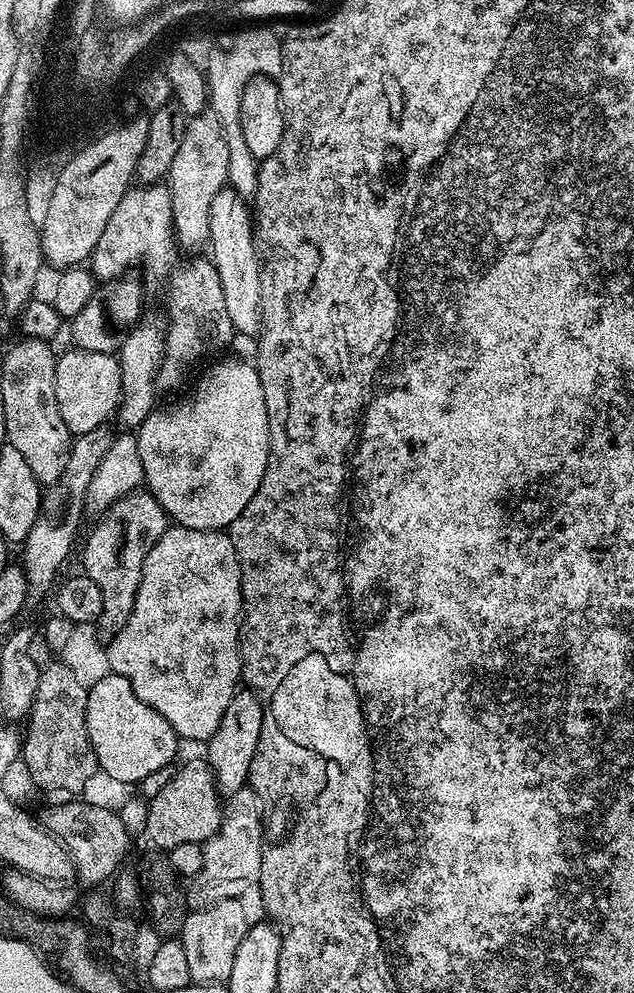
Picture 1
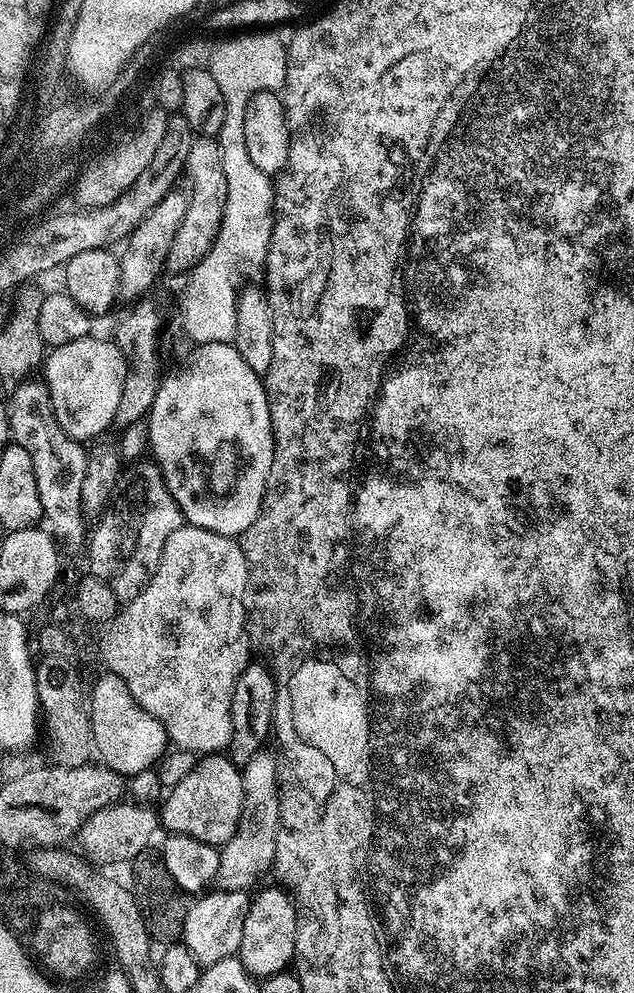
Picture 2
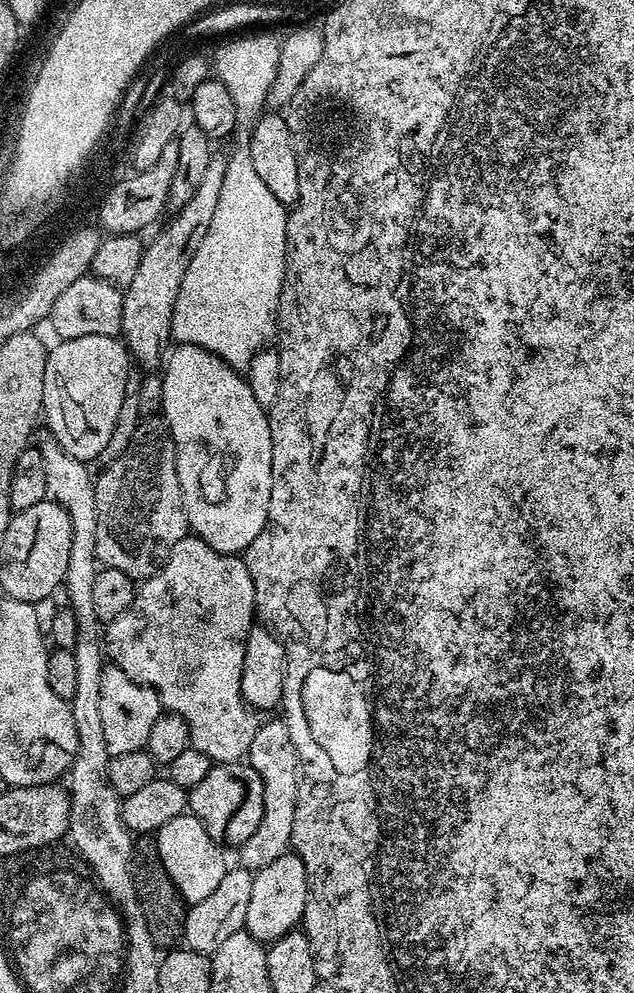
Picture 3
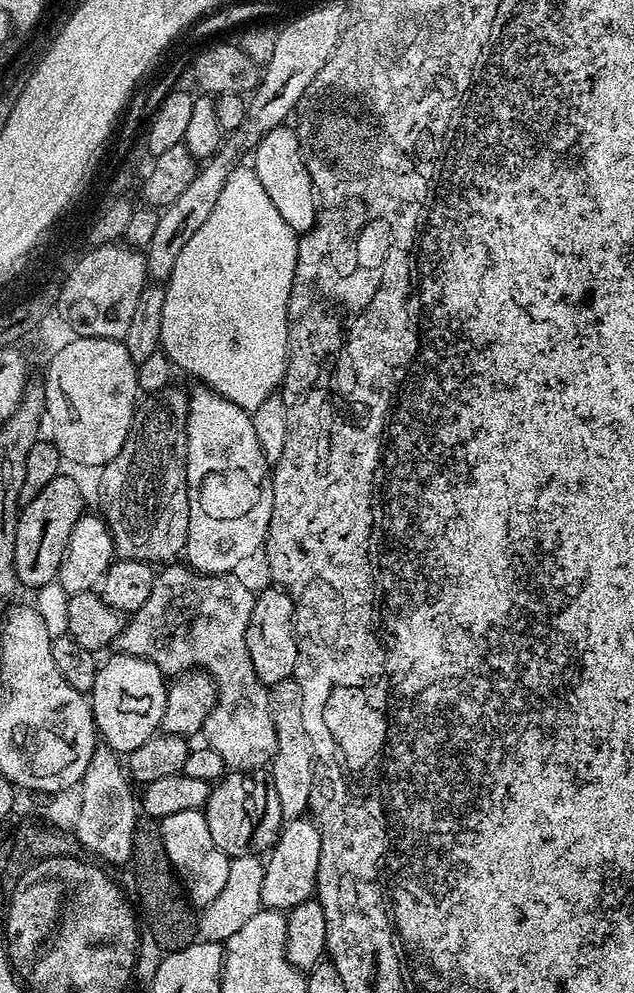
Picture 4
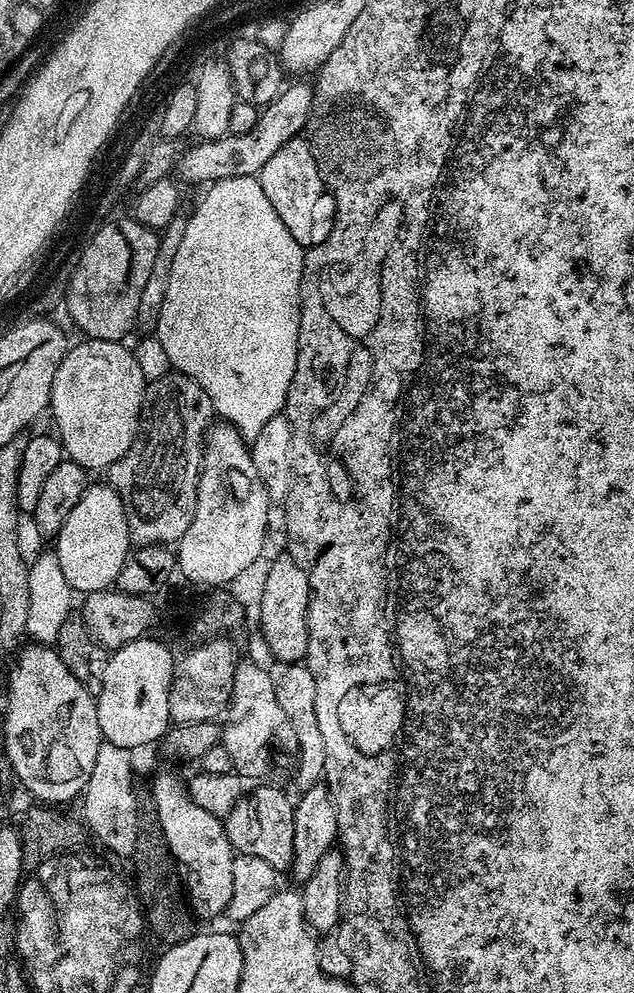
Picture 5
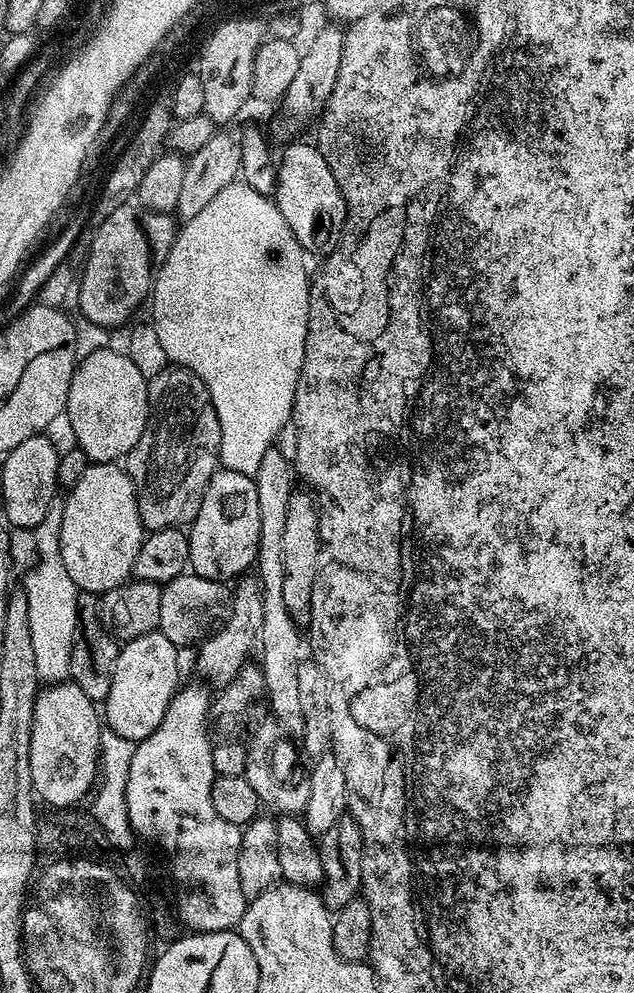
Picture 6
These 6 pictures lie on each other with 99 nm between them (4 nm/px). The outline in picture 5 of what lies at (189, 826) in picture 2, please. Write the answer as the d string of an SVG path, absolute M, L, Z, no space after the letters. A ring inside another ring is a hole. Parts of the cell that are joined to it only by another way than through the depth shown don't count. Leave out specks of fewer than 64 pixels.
M264 786L253 787L256 788L253 790L253 792L252 789L245 791L244 797L236 803L232 810L230 810L230 814L226 817L223 817L224 829L228 835L228 841L232 844L233 849L235 849L237 853L254 854L256 858L263 858L266 862L270 862L270 866L274 866L276 868L277 873L284 874L287 873L289 869L291 869L292 859L294 858L294 814L292 813L294 804L291 799L288 801L287 798L284 797L278 789L260 787Z

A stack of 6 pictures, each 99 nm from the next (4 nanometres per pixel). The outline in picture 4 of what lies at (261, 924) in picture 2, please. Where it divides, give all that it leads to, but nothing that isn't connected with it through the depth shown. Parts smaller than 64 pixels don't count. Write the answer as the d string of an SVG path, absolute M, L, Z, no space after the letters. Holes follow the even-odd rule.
M303 815L287 821L280 830L280 839L272 845L264 860L263 907L268 910L287 910L313 899L321 854L322 838L315 820Z

